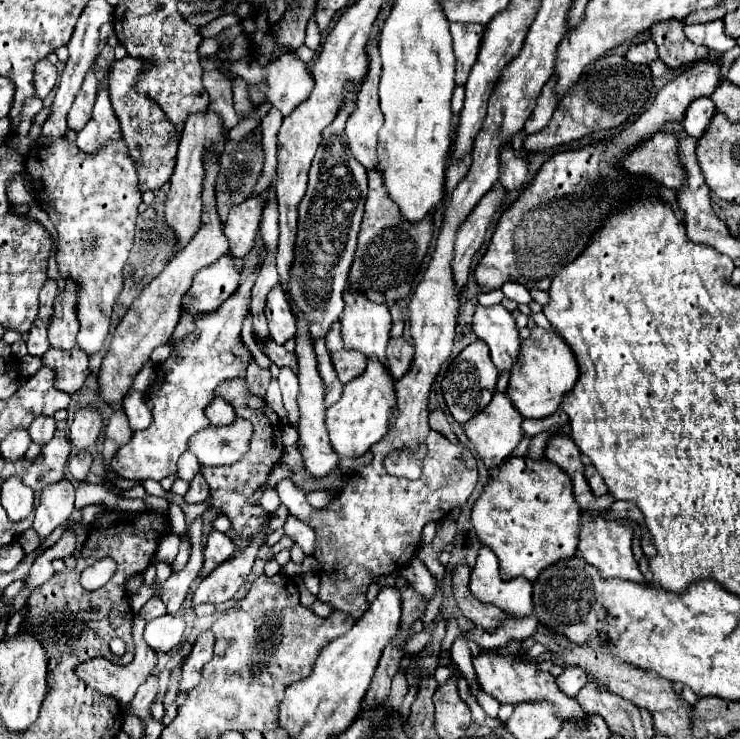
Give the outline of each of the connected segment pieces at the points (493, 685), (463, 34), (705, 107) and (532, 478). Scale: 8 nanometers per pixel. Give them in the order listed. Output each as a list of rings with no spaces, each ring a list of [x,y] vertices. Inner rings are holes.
[[[511,641],[507,647],[503,649],[485,649],[481,651],[475,659],[475,673],[479,677],[481,687],[491,693],[499,703],[509,703],[509,705],[517,705],[517,703],[539,703],[539,701],[551,701],[553,703],[553,711],[557,711],[557,719],[587,719],[587,715],[581,711],[579,703],[573,697],[567,697],[565,693],[559,691],[555,677],[551,673],[543,673],[537,669],[537,661],[531,661],[529,657],[525,661],[517,661],[517,657],[521,655],[523,645],[519,641]]]
[[[451,23],[450,32],[453,35],[453,51],[457,57],[457,71],[455,71],[455,83],[465,85],[469,71],[477,59],[481,39],[483,39],[485,27],[477,23]]]
[[[701,97],[701,99],[695,99],[687,113],[685,113],[685,121],[683,121],[683,129],[689,137],[693,139],[701,139],[715,115],[715,107],[713,107],[713,101],[709,97]]]
[[[513,457],[511,461],[499,467],[499,475],[487,483],[483,495],[473,505],[471,523],[481,543],[491,547],[493,553],[497,555],[501,579],[509,581],[513,577],[525,577],[533,581],[541,571],[545,571],[545,567],[575,557],[579,531],[581,531],[581,507],[573,497],[569,475],[561,471],[557,465],[553,465],[547,459],[533,461],[525,457]]]

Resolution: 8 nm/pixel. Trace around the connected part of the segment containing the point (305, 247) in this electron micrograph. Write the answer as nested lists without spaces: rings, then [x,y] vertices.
[[[355,91],[349,93],[345,107],[337,113],[335,121],[323,131],[321,147],[317,149],[309,171],[309,187],[299,205],[299,231],[289,279],[289,297],[291,303],[297,303],[297,309],[305,315],[313,341],[327,335],[327,331],[339,319],[345,307],[343,291],[349,267],[353,263],[357,233],[363,219],[367,169],[361,167],[357,159],[353,159],[347,147],[347,135],[343,131],[347,117],[353,111],[355,97]]]

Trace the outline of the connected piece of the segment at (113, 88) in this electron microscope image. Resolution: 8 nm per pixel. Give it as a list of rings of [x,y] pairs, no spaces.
[[[125,57],[121,61],[115,61],[109,71],[109,97],[113,111],[121,123],[121,133],[123,139],[127,141],[129,153],[135,159],[137,173],[139,173],[139,191],[155,191],[163,183],[169,181],[173,167],[175,167],[175,157],[177,157],[177,145],[179,145],[179,131],[169,123],[167,115],[163,109],[151,101],[145,95],[139,95],[135,91],[135,79],[141,75],[141,61],[135,57]]]

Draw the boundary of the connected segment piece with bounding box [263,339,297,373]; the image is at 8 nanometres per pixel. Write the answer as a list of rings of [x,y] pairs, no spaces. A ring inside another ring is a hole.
[[[273,339],[265,343],[263,353],[277,365],[277,367],[289,367],[293,373],[297,373],[297,355],[289,353],[283,345],[277,345]]]

